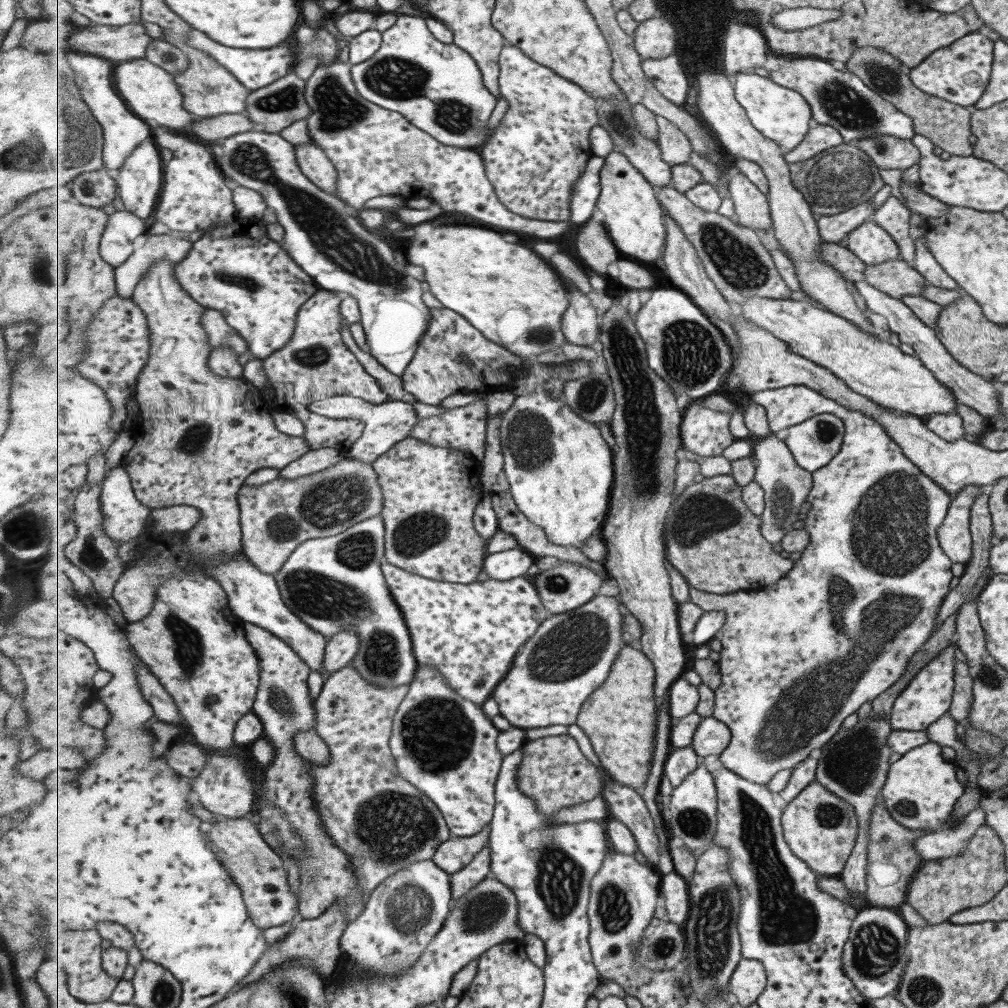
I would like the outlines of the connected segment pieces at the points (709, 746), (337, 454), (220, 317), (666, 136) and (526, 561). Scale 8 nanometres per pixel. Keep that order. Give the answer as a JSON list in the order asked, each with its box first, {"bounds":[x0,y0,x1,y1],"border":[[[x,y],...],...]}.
[{"bounds":[692,717,732,757],"border":[[[707,717],[701,721],[697,732],[695,732],[692,745],[700,757],[709,754],[721,755],[730,745],[732,730],[727,723],[717,720],[715,717]]]},{"bounds":[280,448,343,478],"border":[[[320,448],[308,452],[301,459],[283,468],[280,476],[287,478],[301,478],[316,472],[321,472],[334,464],[337,464],[343,457],[343,452],[336,448]]]},{"bounds":[202,309,250,355],"border":[[[206,309],[202,323],[209,333],[212,352],[221,347],[232,348],[238,355],[250,351],[248,342],[227,322],[222,312]]]},{"bounds":[657,115,694,166],"border":[[[658,115],[657,120],[660,126],[657,141],[662,158],[672,166],[689,164],[694,151],[690,137],[667,117]]]},{"bounds":[483,546,537,580],"border":[[[519,546],[505,552],[488,553],[483,564],[483,571],[491,579],[511,580],[527,575],[529,568],[533,564],[536,565],[536,562],[537,559],[534,556]]]}]

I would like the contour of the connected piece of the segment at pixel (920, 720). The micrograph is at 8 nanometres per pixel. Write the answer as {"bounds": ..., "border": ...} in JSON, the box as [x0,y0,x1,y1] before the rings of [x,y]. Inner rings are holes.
{"bounds":[888,642,958,730],"border":[[[953,642],[946,646],[943,652],[936,654],[927,664],[924,664],[908,681],[907,684],[901,689],[898,695],[895,695],[891,703],[891,710],[888,714],[888,723],[893,730],[925,730],[929,724],[935,722],[940,716],[943,716],[949,708],[952,690],[953,690],[953,669],[955,648],[958,648]]]}

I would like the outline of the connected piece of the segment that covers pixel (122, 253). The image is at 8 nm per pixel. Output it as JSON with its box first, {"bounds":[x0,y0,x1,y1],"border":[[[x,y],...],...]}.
{"bounds":[102,209,146,268],"border":[[[127,209],[116,210],[110,214],[110,222],[102,238],[102,257],[117,268],[134,255],[139,242],[146,235],[144,219]]]}

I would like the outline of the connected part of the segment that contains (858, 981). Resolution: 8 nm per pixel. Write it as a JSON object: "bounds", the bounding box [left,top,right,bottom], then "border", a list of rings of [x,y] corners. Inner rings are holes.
{"bounds":[840,906,909,1000],"border":[[[867,906],[856,911],[849,927],[840,961],[845,975],[857,992],[869,1000],[881,999],[893,994],[901,981],[904,966],[909,958],[906,949],[906,931],[908,926],[899,914],[890,908]]]}

